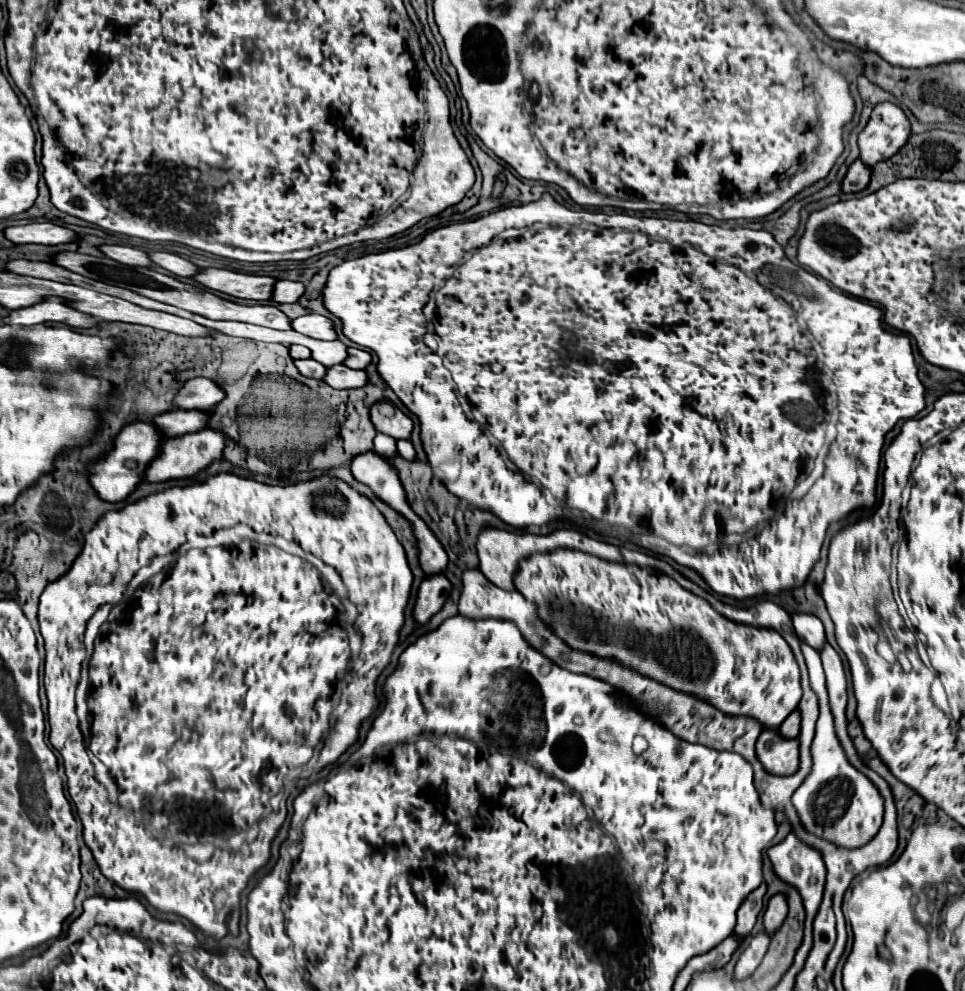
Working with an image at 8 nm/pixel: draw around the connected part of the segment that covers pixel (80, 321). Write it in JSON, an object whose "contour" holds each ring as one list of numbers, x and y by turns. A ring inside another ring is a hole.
{"contour":[[57,297,43,299,41,303,37,303,35,307,29,307,29,309,11,311,11,315,7,317,9,325,23,325,23,327,31,327,37,323,47,323,47,321,65,323,71,327,91,327,97,323,91,315,71,309,63,299,57,299]]}

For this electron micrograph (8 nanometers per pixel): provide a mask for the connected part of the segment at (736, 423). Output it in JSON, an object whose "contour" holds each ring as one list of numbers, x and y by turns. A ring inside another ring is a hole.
{"contour":[[543,193,541,199,531,201,527,205,511,205,499,211,491,211,475,221,455,222,439,227,427,233,415,245,389,249,375,255,363,255,361,259,353,261,343,261,335,269,331,269,327,285,323,289,323,301,333,315,341,317,343,333,353,343,361,345,363,349,371,349,379,355,379,375,397,393,405,407,421,421,421,439,435,477,441,479,447,489,459,499,467,501,473,507,495,513,501,521,513,527,545,525,549,521,561,520,618,539,621,539,619,530,629,530,637,534,647,532,651,527,655,535,671,541,667,543,665,539,655,539,653,535,653,547,649,547,651,551,663,553,675,559,679,565,695,569,715,593,733,599,745,599,759,593,775,595,783,589,803,585,811,567,819,559,825,529,829,527,829,523,841,521,853,509,871,507,875,503,879,453,883,447,885,433,893,429,899,419,911,419,925,407,925,387,917,377,909,337,885,331,881,325,881,311,875,305,849,297,847,293,831,287,831,283,823,281,821,277,791,263,785,257,783,247,773,239,771,233,763,229,723,229,719,225,705,225,699,221,669,221,626,213,608,215,602,211,588,209,574,211,557,203,549,193],[824,420,838,420,837,439,831,443,831,449,825,457,825,473,813,483,805,497,789,501,787,511,777,521,767,523,757,537,743,541,737,547,723,547,713,555,695,555,695,551,687,555,683,547,675,547,703,547,705,537,711,543,717,541,717,533,745,533,757,523,765,521,767,505,789,495,799,475,813,469,813,461,825,443],[519,471,536,482,531,483,523,479],[638,524,643,525,641,530,638,529]]}

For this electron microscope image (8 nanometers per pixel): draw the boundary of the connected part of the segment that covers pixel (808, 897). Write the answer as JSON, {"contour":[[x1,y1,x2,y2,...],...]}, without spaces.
{"contour":[[789,833,781,843,769,847,767,855,769,855,771,863,773,863,775,873,777,873,783,881,787,881,789,885,795,885,795,887,799,889,799,893,801,893,801,897,803,897,805,911,807,911,807,921,805,921,805,939,803,939,803,943,801,943,801,947,799,947,799,951,797,951,797,955,795,955,793,965,791,965,791,975,797,975,797,973,803,969,803,963,805,963,805,959,807,959,807,955,809,955,809,949,811,949,811,945,813,945,811,925,813,925,813,919,815,919,815,915,817,915,817,911,819,911,819,905,821,905,821,899,823,899,825,873,827,873,827,869,825,869,825,863,823,863,821,853,819,853,817,849,809,847,807,843,803,843,795,833]]}

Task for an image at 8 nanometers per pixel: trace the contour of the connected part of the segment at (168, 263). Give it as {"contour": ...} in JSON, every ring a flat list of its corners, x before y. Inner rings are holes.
{"contour":[[159,251,159,253,149,253,151,261,163,269,167,269,169,273,177,275,177,277,193,277,195,273,199,273,199,267,195,263,191,263,189,259,183,259,175,253,167,253,167,251]]}

